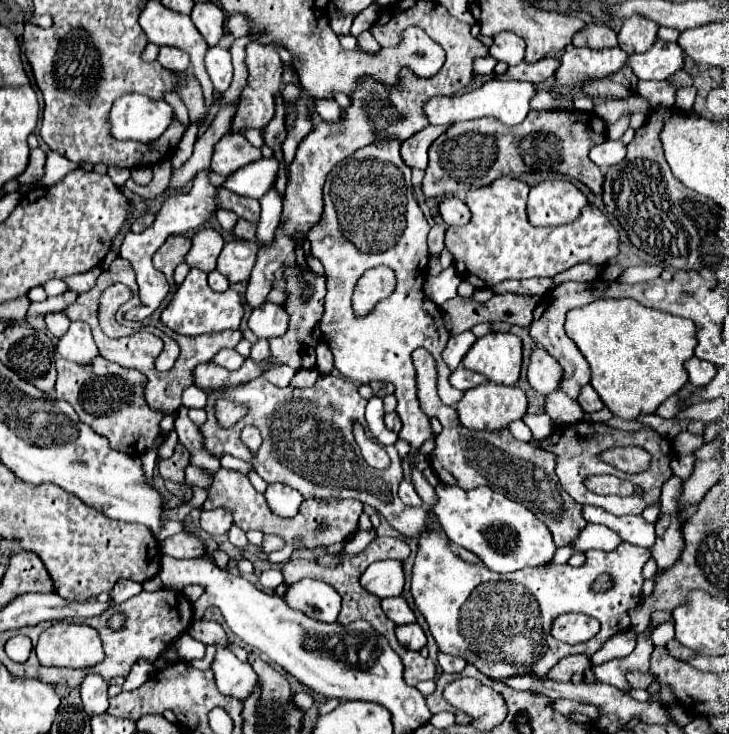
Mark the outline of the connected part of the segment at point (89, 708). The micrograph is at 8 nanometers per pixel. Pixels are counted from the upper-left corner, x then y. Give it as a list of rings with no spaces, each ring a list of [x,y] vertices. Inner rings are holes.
[[[90,672],[80,684],[80,692],[82,692],[84,710],[88,714],[108,710],[108,684],[100,674]]]

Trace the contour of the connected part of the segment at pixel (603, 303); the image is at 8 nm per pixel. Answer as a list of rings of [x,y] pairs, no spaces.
[[[600,298],[568,312],[566,334],[590,364],[592,388],[618,418],[634,420],[640,414],[652,414],[688,382],[684,362],[696,348],[692,320],[646,308],[632,298]]]

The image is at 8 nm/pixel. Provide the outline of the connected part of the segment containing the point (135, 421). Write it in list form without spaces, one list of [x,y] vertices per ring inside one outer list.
[[[98,356],[88,368],[80,368],[68,360],[56,360],[56,368],[56,398],[70,402],[84,424],[88,424],[96,434],[108,438],[110,448],[132,456],[142,456],[144,450],[154,448],[154,440],[162,436],[158,424],[164,416],[160,416],[160,412],[152,412],[152,408],[144,404],[142,372],[124,370],[102,356]]]

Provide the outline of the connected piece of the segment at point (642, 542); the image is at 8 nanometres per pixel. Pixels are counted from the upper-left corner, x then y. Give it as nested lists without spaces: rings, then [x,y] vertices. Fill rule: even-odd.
[[[584,506],[584,518],[592,524],[602,524],[608,526],[610,530],[618,532],[618,536],[624,542],[650,548],[654,536],[654,524],[646,522],[642,516],[614,516],[604,512],[602,508],[596,506]]]

